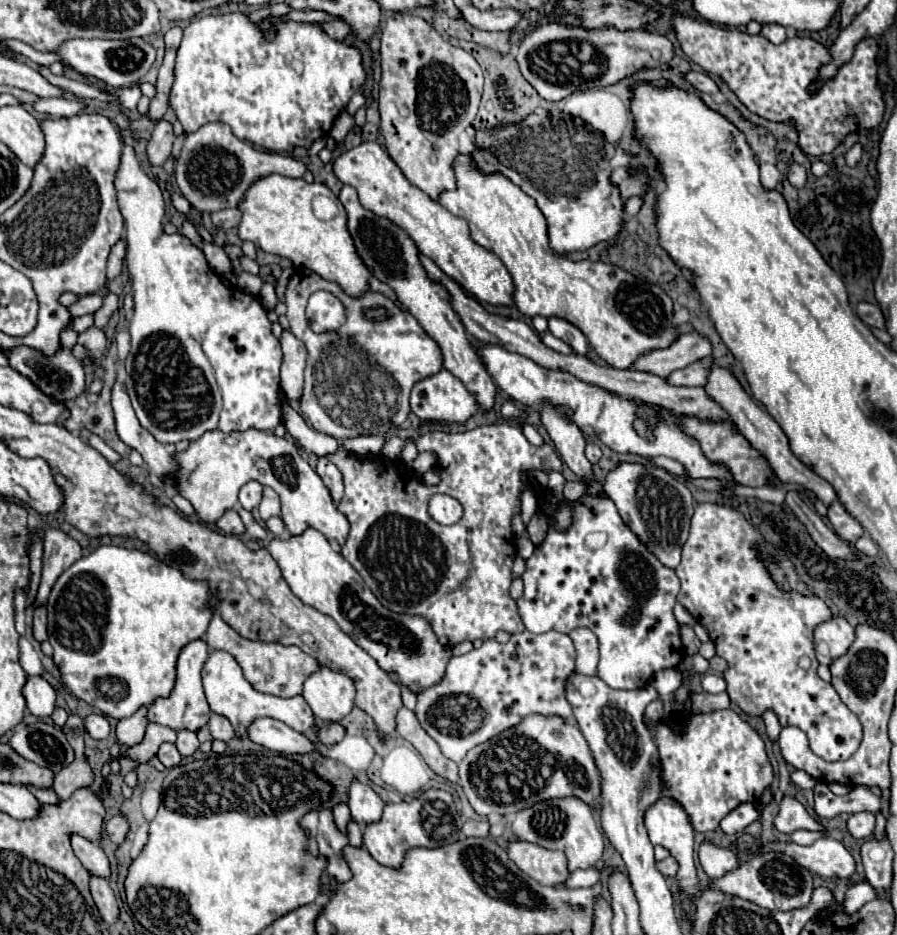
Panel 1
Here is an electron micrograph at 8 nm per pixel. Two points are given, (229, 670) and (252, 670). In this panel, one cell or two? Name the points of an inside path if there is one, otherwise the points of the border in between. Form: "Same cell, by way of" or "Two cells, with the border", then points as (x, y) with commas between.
Two cells, with the border (226, 651), (233, 655), (233, 658), (239, 663), (243, 676), (256, 690)

